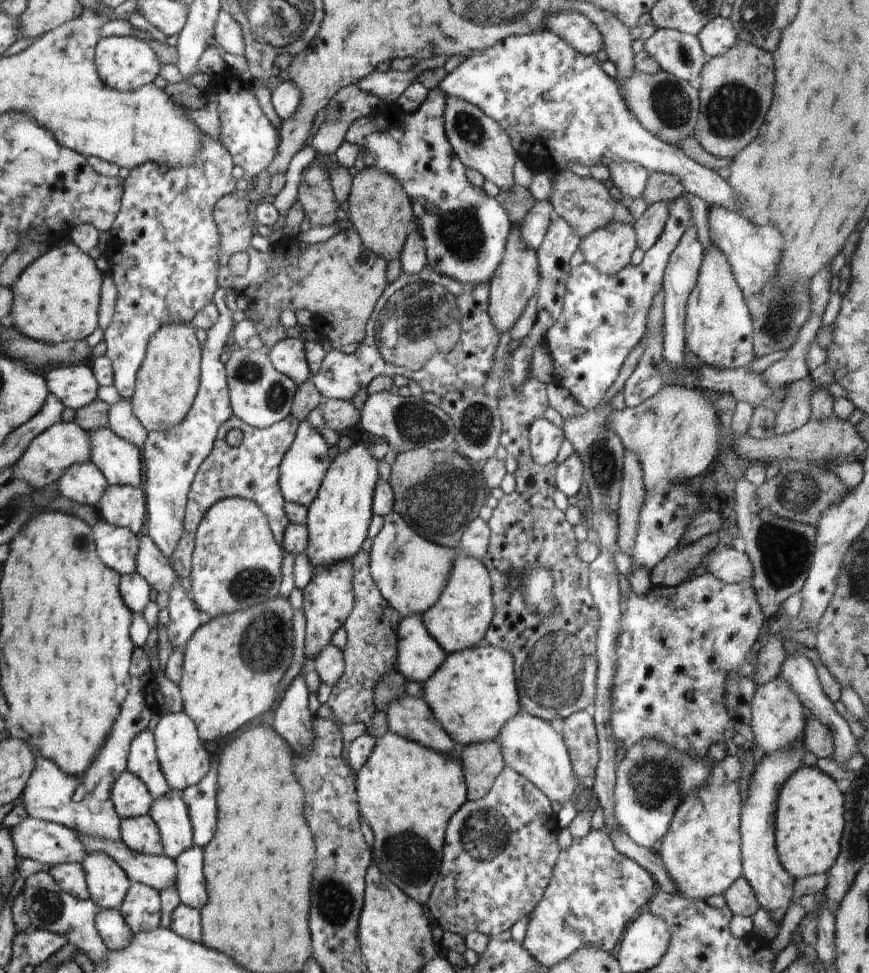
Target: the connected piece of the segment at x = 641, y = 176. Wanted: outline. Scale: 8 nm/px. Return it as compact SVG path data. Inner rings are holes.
M620 159L610 162L608 168L609 179L620 190L622 201L629 205L632 200L642 198L650 172L644 167Z

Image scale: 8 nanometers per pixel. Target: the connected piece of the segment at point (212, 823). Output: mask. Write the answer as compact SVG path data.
M212 761L211 769L198 784L181 791L192 823L193 844L199 848L204 848L212 840L216 828L217 764L218 761Z

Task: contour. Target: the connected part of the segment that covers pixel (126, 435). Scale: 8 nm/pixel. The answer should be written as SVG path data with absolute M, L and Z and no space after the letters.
M122 399L114 405L110 405L109 409L109 426L122 440L130 444L142 445L147 439L147 430L132 412L131 399Z

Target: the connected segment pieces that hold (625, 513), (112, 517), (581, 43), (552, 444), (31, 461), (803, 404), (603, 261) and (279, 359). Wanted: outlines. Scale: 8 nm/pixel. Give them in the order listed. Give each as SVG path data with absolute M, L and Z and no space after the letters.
M625 448L622 464L616 547L629 554L635 541L639 510L646 490L641 464L634 449Z
M109 485L97 511L100 519L115 527L129 528L135 535L140 534L144 526L144 514L148 514L148 500L144 500L144 491L130 485Z
M567 12L549 15L545 17L544 26L576 52L596 55L603 48L603 38L598 27L583 14Z
M536 419L529 428L529 449L536 464L553 463L564 440L563 430L547 419Z
M60 421L30 442L14 467L12 479L26 479L36 490L41 490L46 488L47 484L60 479L73 465L88 463L90 460L91 436L89 431L75 422Z
M811 376L802 380L795 380L789 386L786 398L782 400L782 407L777 410L775 418L776 435L783 435L801 428L810 420L811 406Z
M612 221L581 238L579 244L584 260L603 275L616 275L630 265L637 238L632 225Z
M286 336L267 352L274 368L297 385L302 384L311 375L304 343L300 338Z

